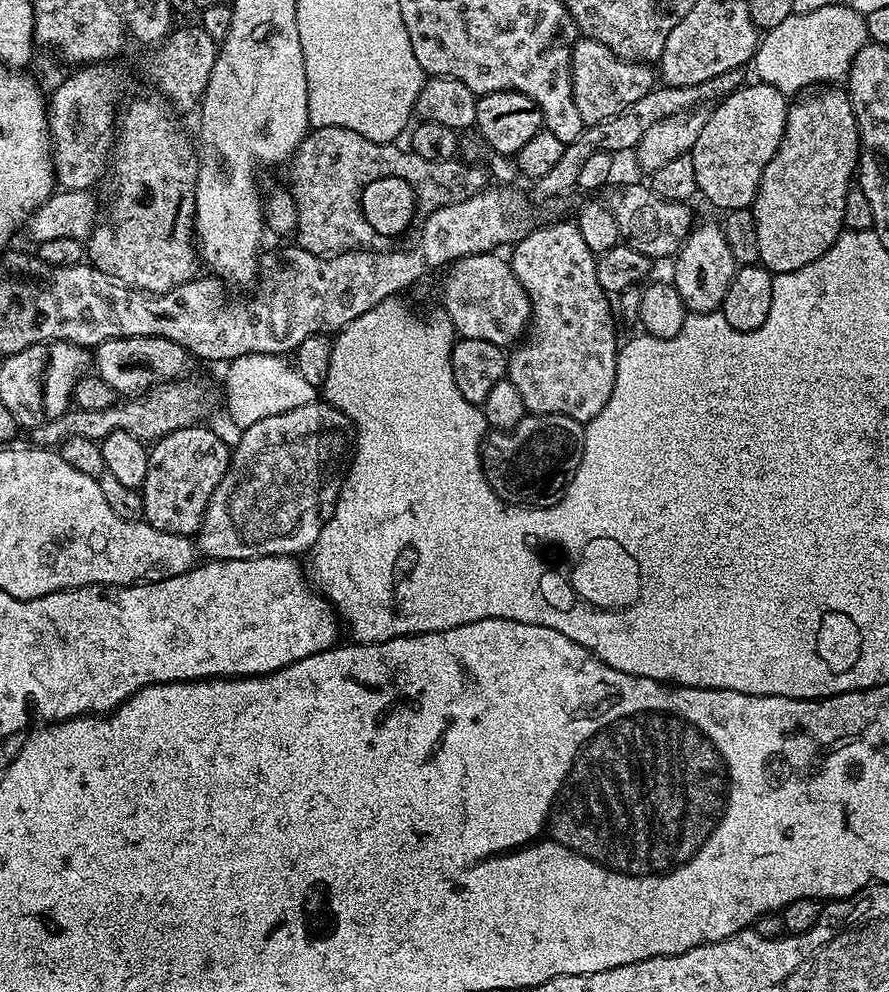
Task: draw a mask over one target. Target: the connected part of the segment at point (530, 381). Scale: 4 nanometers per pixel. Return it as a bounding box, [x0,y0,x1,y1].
[506,222,618,422]

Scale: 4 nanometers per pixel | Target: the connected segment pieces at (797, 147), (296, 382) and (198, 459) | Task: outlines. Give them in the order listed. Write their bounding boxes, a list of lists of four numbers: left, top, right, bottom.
[[750,90,860,274],[224,354,318,430],[142,426,232,537]]

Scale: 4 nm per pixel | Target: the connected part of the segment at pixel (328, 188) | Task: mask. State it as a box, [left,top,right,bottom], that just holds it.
[290,126,489,256]

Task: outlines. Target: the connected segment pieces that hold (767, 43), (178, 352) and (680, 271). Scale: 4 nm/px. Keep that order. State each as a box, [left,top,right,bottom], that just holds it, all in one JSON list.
[[754,2,869,98],[94,336,190,394],[670,223,738,313]]

